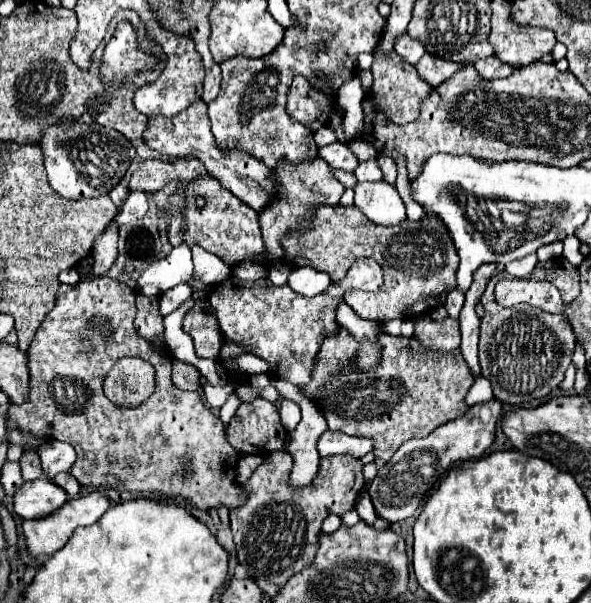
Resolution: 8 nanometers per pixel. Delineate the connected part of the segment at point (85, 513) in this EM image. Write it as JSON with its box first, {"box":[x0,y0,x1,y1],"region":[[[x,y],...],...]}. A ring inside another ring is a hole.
{"box":[23,491,109,559],"region":[[[91,491],[83,497],[75,497],[73,501],[69,499],[69,503],[65,507],[55,509],[53,513],[41,517],[41,519],[31,519],[31,521],[23,521],[23,535],[25,535],[25,543],[27,543],[27,551],[33,559],[43,559],[53,555],[55,551],[59,551],[69,537],[73,535],[75,527],[83,527],[83,525],[93,525],[99,521],[99,517],[109,509],[109,499],[105,499],[101,493]]]}

